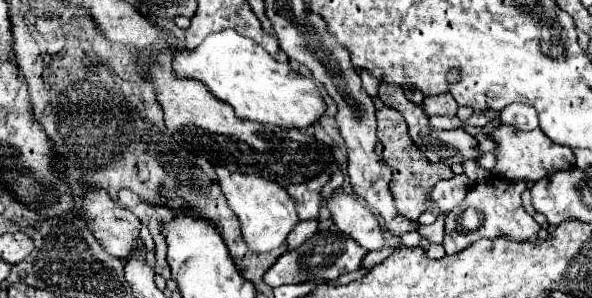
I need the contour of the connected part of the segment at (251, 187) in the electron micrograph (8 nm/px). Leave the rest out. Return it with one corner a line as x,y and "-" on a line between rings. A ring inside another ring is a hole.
216,168
216,174
222,194
226,196
234,214
240,218
248,248
254,252
270,252
274,248
280,248
280,244
286,242
290,230
298,224
296,204
292,204
288,192
274,180
264,180
262,176
240,176
236,172
228,172
226,168

